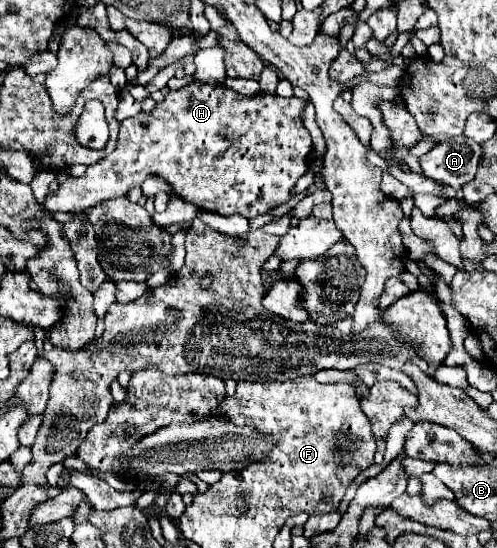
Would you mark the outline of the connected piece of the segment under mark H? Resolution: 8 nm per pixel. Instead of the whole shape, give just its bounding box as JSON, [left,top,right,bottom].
[41,81,313,219]

